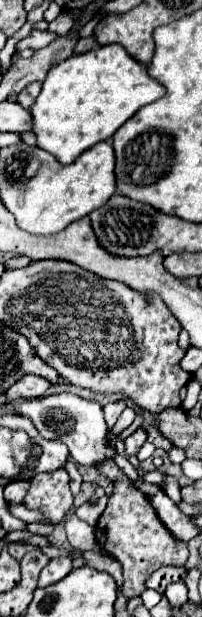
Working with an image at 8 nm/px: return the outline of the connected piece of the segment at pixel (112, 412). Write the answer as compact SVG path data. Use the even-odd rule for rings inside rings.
M116 400L116 402L108 402L104 406L104 416L106 416L106 424L108 428L112 428L112 424L116 424L120 412L126 408L126 402L124 400Z

